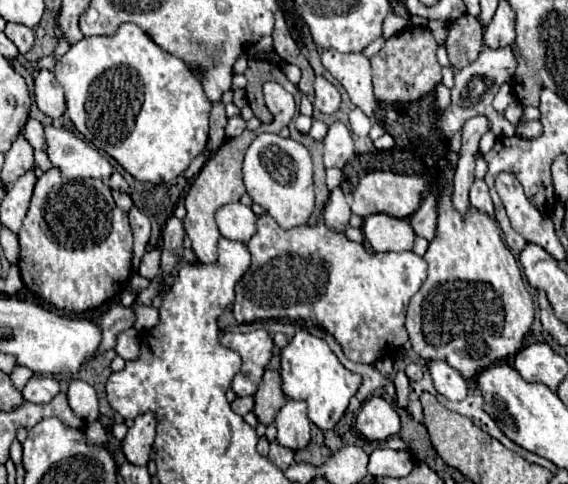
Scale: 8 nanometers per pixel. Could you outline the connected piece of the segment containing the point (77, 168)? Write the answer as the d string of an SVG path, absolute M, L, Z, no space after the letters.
M52 124L42 126L48 144L48 156L52 164L62 170L62 176L96 178L104 182L112 176L112 164L96 148L90 148L66 128L56 128Z

